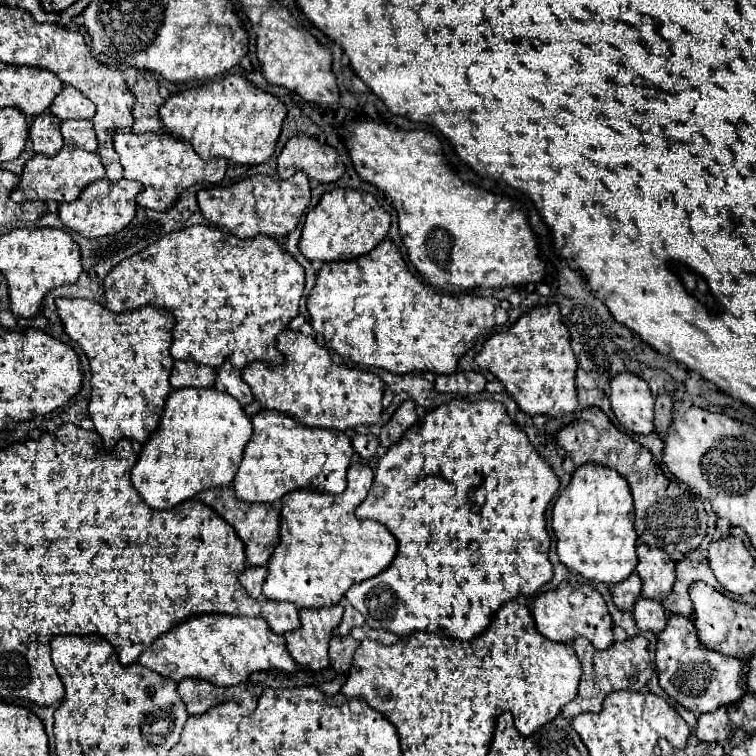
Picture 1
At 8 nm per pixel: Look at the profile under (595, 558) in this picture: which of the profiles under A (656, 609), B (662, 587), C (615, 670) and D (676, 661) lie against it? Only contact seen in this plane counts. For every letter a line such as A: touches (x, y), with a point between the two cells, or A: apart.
A: apart
B: touches (636, 556)
C: apart
D: apart

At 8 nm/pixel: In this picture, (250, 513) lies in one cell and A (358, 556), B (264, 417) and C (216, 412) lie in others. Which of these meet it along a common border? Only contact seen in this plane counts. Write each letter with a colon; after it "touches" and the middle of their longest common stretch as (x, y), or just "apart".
A: touches (278, 533)
B: touches (247, 501)
C: touches (213, 487)

